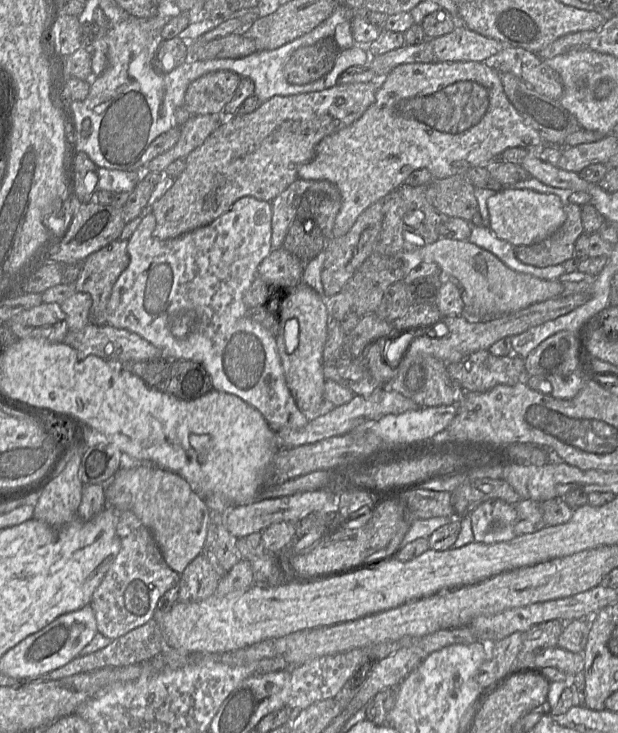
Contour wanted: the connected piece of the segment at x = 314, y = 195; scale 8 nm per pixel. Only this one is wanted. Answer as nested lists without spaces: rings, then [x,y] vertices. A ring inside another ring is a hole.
[[[297,179],[281,194],[271,201],[272,206],[272,249],[283,246],[287,231],[292,222],[299,216],[314,219],[327,239],[331,237],[335,219],[341,207],[341,194],[338,188],[326,180],[314,181]]]

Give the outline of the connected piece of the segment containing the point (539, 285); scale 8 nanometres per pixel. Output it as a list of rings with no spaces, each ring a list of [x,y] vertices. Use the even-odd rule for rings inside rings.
[[[440,237],[435,242],[419,248],[416,252],[412,252],[410,257],[412,260],[421,260],[436,264],[439,268],[439,272],[445,279],[456,281],[461,288],[464,301],[464,312],[462,315],[468,321],[470,321],[470,316],[476,316],[482,321],[488,321],[496,316],[516,312],[532,304],[557,297],[561,295],[564,290],[564,283],[559,279],[544,280],[530,274],[516,272],[508,268],[491,252],[470,243],[469,241]]]

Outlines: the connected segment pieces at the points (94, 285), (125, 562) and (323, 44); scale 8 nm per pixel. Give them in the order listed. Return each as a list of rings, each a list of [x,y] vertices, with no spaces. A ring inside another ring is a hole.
[[[115,240],[89,255],[81,263],[81,272],[74,285],[77,291],[91,296],[90,322],[92,323],[107,324],[105,309],[112,288],[130,262],[127,245],[127,240]]]
[[[129,510],[116,512],[121,549],[89,604],[96,616],[98,632],[111,640],[152,620],[160,598],[180,582],[180,575],[167,565],[151,531],[142,521]]]
[[[333,36],[296,49],[284,64],[284,77],[294,85],[309,84],[332,70],[342,50]]]

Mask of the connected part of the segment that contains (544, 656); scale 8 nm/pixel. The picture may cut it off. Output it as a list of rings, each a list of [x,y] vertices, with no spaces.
[[[559,647],[548,648],[534,657],[532,665],[522,664],[517,666],[536,668],[556,668],[567,675],[575,675],[584,669],[584,656],[582,653],[574,653]]]

